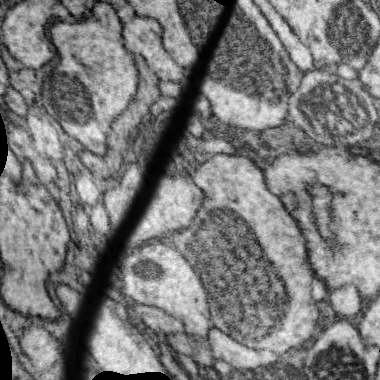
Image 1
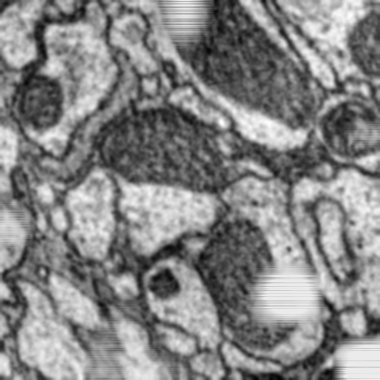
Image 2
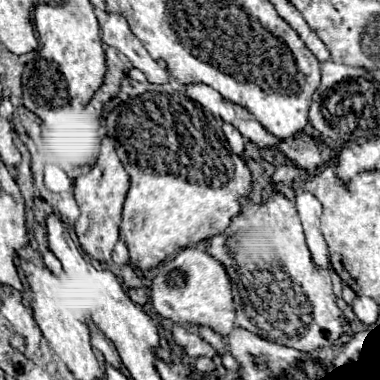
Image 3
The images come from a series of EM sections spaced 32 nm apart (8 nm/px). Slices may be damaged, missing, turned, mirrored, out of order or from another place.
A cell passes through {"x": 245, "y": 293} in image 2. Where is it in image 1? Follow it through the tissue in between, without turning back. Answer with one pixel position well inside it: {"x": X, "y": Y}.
{"x": 246, "y": 247}

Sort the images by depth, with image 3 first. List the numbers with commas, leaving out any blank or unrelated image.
3, 1, 2

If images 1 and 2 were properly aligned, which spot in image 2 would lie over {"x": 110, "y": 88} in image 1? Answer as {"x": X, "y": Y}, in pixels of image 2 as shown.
{"x": 84, "y": 89}

